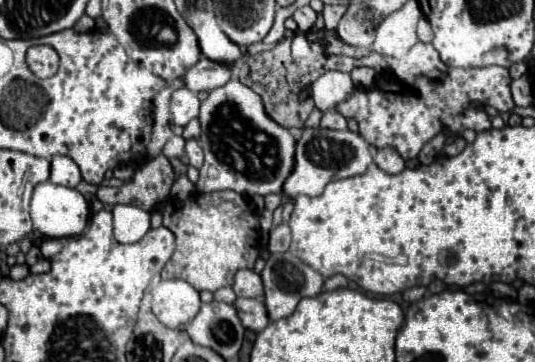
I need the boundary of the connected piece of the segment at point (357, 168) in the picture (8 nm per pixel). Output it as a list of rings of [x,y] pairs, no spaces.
[[[304,129],[302,137],[296,145],[296,165],[294,173],[286,179],[284,193],[290,197],[296,197],[300,193],[318,197],[322,195],[326,183],[334,179],[348,179],[354,175],[366,173],[368,165],[372,163],[370,145],[352,131],[332,131],[332,129]]]

